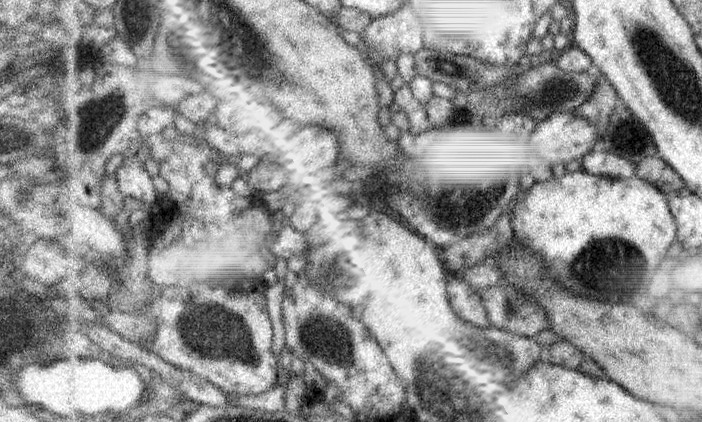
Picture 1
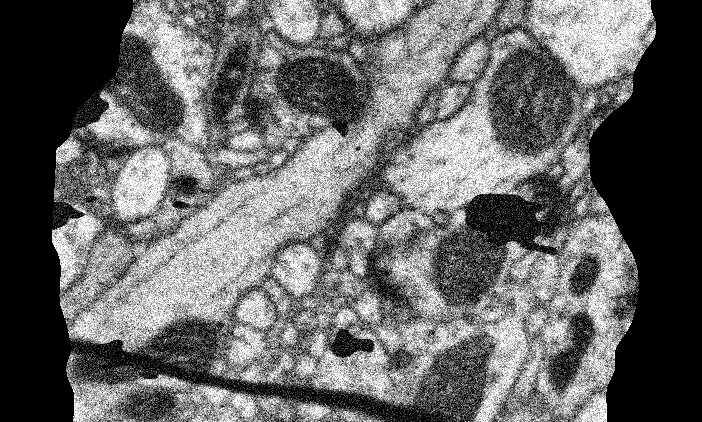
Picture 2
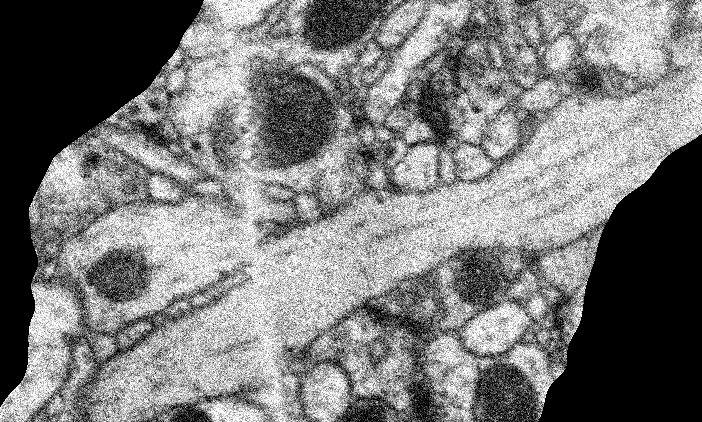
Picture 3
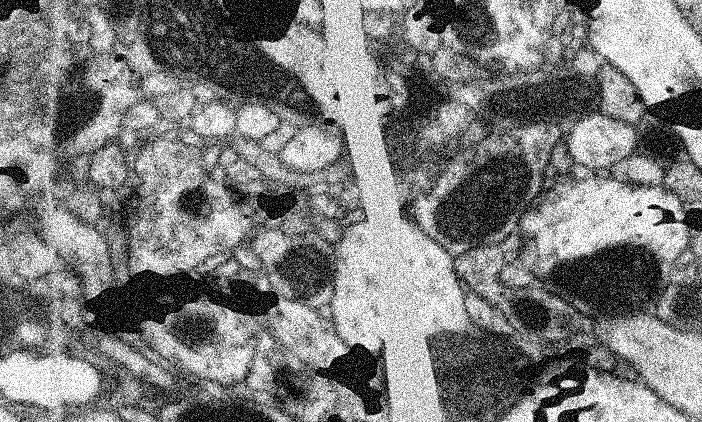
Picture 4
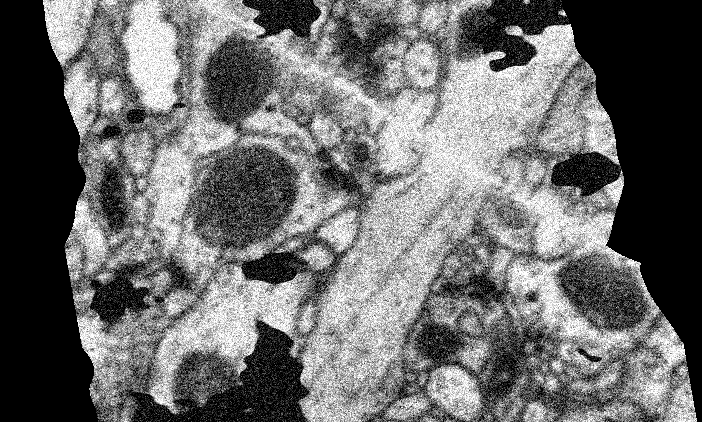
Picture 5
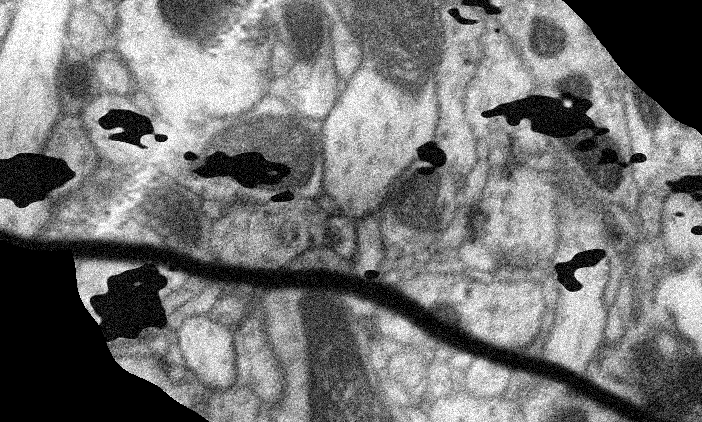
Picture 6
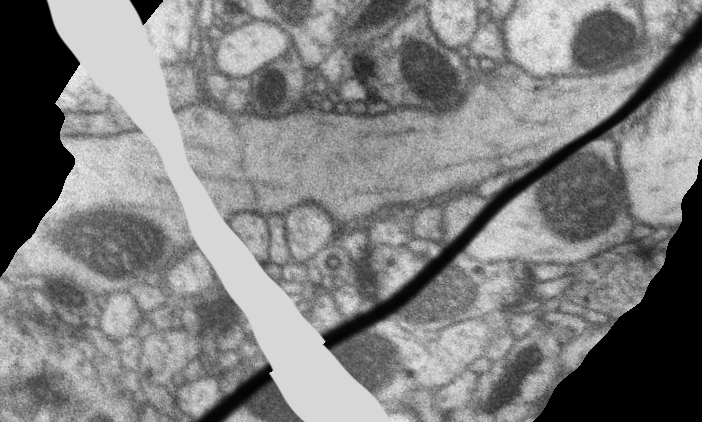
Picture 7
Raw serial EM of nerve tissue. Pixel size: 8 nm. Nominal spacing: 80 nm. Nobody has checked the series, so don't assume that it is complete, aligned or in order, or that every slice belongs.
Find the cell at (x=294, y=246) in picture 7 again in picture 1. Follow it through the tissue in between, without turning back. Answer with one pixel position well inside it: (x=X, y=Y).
(x=308, y=150)

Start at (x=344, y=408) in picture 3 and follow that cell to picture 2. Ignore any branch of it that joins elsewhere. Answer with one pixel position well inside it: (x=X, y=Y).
(x=291, y=4)

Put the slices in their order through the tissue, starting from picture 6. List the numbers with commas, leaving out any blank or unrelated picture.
6, 4, 1, 2, 7, 5, 3

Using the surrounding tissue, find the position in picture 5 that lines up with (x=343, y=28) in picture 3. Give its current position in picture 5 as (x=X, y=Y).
(x=251, y=77)

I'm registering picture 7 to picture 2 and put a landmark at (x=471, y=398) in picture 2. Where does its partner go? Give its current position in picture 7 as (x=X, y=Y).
(x=378, y=380)

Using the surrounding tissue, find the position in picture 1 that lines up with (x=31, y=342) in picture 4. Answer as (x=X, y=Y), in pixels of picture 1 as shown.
(x=47, y=348)

